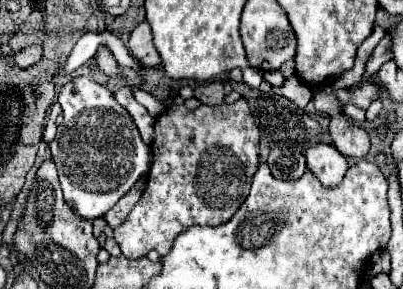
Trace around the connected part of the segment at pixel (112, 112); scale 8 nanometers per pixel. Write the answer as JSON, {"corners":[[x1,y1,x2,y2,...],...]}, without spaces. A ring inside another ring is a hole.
{"corners":[[77,76,67,82,59,92,59,104,63,108,63,124,57,128,55,140,49,144,51,156,57,164,59,182,63,188,65,202,83,218,95,220,105,216,139,180,141,174,149,172,151,150,143,144,137,126,133,124,129,112,115,102,113,94,87,76]]}

